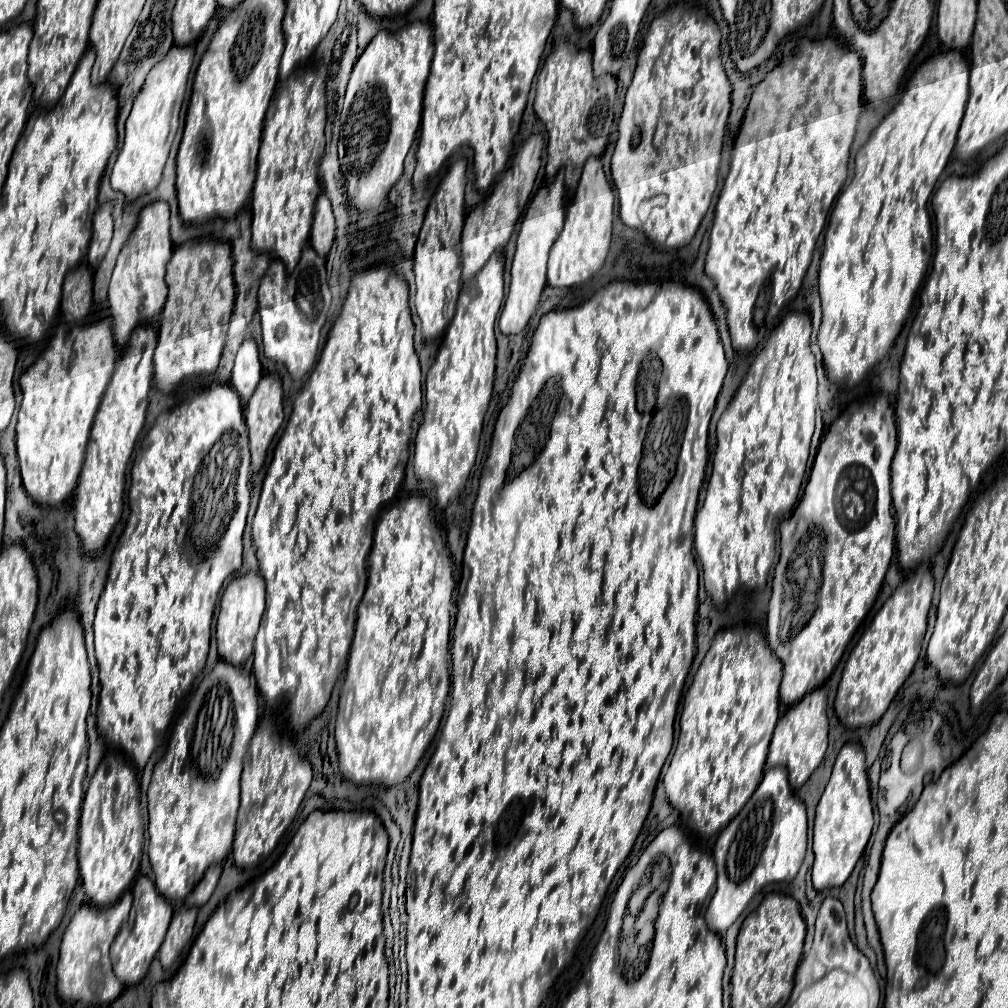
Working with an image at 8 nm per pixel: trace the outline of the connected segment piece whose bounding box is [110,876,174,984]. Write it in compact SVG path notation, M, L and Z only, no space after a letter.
M140 876L134 882L132 894L134 894L134 904L132 904L132 910L130 910L128 926L124 926L120 930L116 942L110 948L114 974L122 984L138 984L144 978L144 974L150 968L150 962L152 962L154 954L158 952L158 948L164 940L164 934L168 930L168 924L170 924L170 918L172 918L172 912L174 912L172 904L156 892L154 882L148 880L146 876Z

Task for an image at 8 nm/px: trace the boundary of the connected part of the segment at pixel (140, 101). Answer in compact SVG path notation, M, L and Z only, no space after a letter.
M176 48L152 68L140 94L134 100L134 108L126 120L126 138L118 160L112 170L112 188L120 190L126 196L126 202L136 200L140 194L154 190L162 178L162 170L172 146L172 140L178 130L180 106L186 92L188 74L194 62L194 48Z

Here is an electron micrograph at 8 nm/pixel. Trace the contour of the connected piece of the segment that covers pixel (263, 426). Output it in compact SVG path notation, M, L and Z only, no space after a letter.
M264 374L246 404L246 428L250 436L252 472L258 472L262 468L268 446L272 444L282 422L282 380L276 374Z

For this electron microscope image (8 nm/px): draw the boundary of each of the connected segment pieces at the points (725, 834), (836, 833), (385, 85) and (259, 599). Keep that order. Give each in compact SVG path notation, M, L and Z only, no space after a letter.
M768 768L752 798L716 840L714 862L718 880L716 894L706 910L708 928L724 936L762 886L772 882L792 882L806 854L806 836L806 804L792 794L786 768Z
M848 742L836 756L832 776L826 784L826 790L816 806L814 820L814 866L812 866L812 884L816 890L838 888L842 886L850 872L854 870L858 858L862 856L866 842L872 834L872 802L866 778L864 748L858 742Z
M412 22L396 34L378 32L354 64L338 116L338 156L346 178L346 194L360 212L380 206L402 176L404 158L420 126L424 84L432 56L432 26L428 22Z
M248 572L240 578L234 578L220 600L218 624L216 624L216 642L220 658L228 660L230 664L244 664L252 654L252 644L260 626L260 618L264 614L264 580L258 572Z

